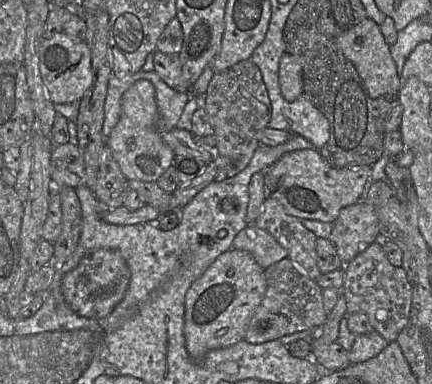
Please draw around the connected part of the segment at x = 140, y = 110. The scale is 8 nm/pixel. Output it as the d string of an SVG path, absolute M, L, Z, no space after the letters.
M139 80L122 96L118 123L105 139L123 175L128 180L156 182L173 164L175 153L164 142L157 128L156 90L148 80Z

